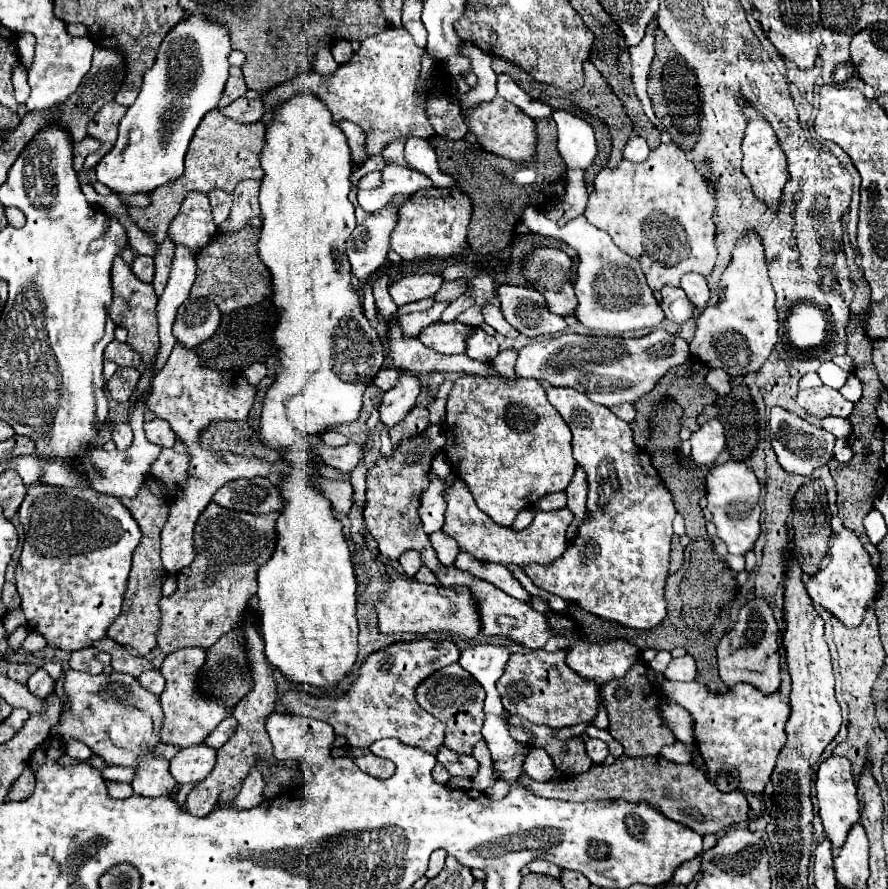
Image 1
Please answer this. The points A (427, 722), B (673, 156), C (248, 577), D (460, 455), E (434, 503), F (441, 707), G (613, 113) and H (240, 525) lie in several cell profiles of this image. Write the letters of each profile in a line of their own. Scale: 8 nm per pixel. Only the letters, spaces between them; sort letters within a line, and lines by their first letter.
A
B
C H
D
E
F
G

